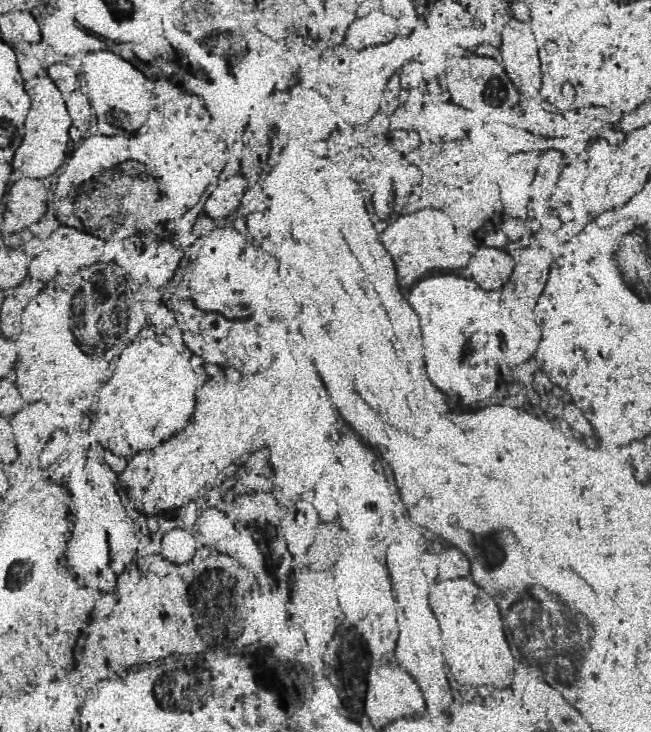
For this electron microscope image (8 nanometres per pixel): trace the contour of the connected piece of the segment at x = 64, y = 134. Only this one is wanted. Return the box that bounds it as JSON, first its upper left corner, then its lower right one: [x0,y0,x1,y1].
[12,74,72,180]

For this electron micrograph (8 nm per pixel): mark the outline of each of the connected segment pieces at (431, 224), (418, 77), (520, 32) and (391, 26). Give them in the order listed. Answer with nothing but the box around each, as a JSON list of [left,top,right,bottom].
[[382,208,476,288],[402,60,424,88],[500,20,542,90],[344,10,398,50]]

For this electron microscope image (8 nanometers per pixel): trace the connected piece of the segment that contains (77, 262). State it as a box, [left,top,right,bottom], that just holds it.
[44,224,106,274]

